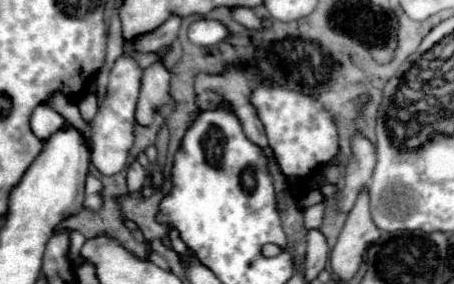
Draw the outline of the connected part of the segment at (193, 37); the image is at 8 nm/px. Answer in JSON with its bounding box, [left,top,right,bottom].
[189,18,229,46]

